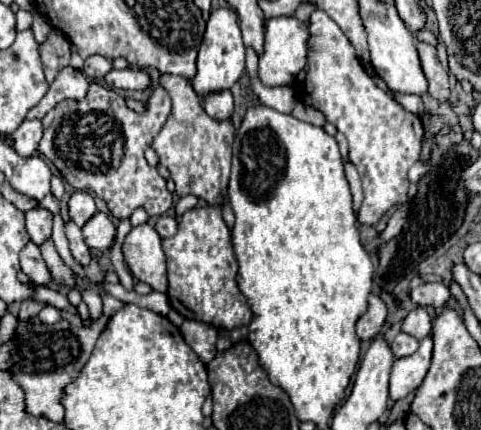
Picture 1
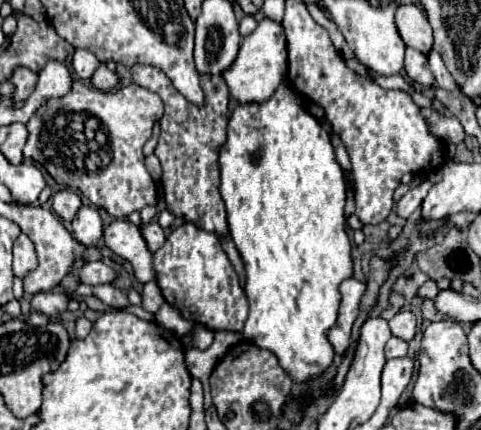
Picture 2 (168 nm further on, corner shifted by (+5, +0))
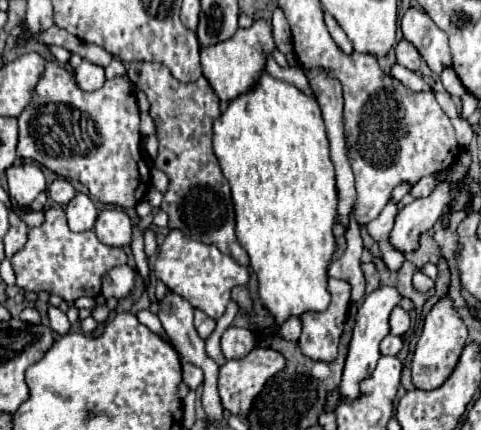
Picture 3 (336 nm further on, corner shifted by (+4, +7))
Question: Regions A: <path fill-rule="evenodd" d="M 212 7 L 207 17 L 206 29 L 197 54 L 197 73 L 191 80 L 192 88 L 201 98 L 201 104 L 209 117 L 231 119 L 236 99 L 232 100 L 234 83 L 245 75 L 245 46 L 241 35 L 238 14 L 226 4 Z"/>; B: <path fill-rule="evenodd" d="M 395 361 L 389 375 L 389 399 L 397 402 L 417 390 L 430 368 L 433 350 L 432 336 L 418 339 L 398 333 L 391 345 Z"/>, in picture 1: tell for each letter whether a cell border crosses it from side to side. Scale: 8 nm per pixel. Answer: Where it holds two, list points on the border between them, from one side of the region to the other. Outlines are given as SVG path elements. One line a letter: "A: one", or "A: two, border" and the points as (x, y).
A: two, border (231, 90), (214, 91), (200, 97)
B: two, border (419, 342), (413, 353), (395, 358)

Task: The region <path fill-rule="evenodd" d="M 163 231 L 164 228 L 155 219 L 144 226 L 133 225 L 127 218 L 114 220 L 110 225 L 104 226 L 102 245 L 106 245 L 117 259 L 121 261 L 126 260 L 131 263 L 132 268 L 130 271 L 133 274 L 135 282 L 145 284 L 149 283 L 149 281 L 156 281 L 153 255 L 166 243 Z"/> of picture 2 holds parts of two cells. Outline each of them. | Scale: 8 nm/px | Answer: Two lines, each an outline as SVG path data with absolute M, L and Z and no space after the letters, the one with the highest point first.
M127 218L114 220L104 226L102 245L106 245L117 259L131 263L130 271L135 282L145 284L156 281L154 254L143 238L142 226L133 225Z
M155 219L151 220L148 225L142 226L143 238L147 243L147 247L149 247L149 250L153 252L153 254L166 243L165 233L163 233L163 231L164 228L162 228Z

